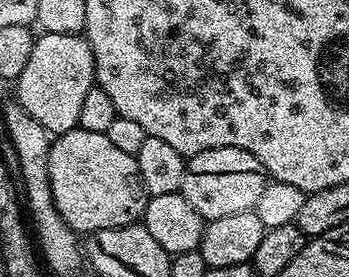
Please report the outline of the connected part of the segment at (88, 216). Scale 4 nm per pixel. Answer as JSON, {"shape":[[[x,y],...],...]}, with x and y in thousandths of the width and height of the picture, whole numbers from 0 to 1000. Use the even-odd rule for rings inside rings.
{"shape":[[[229,458],[155,491],[140,549],[140,653],[163,769],[221,841],[395,805],[427,715],[387,563],[332,538],[307,484],[255,480]]]}

